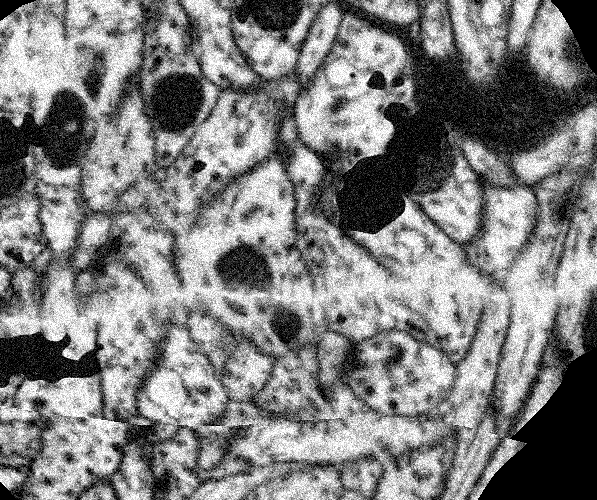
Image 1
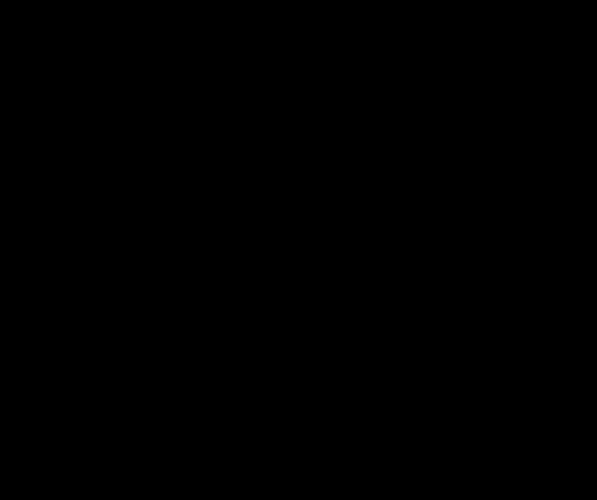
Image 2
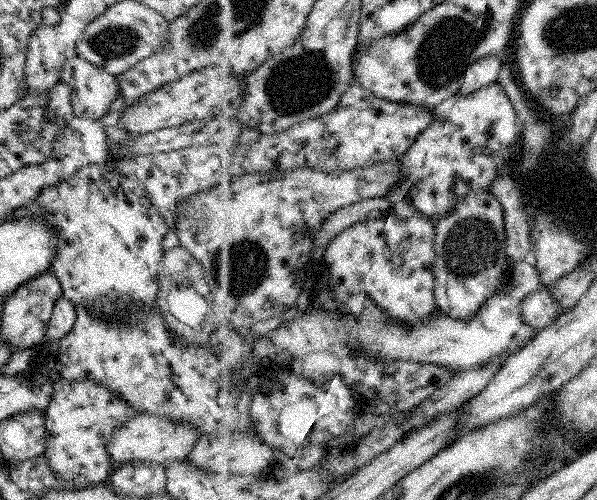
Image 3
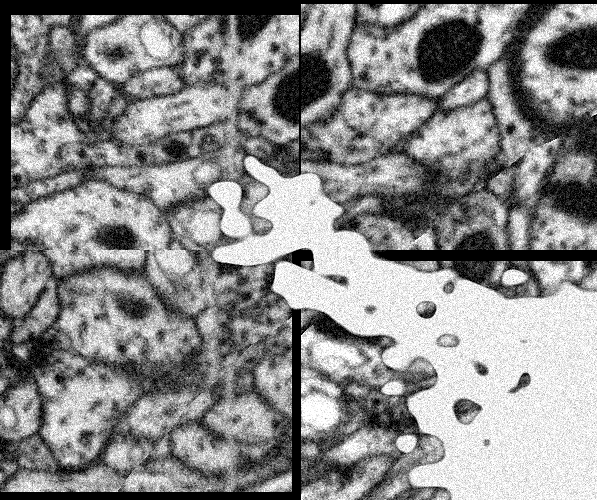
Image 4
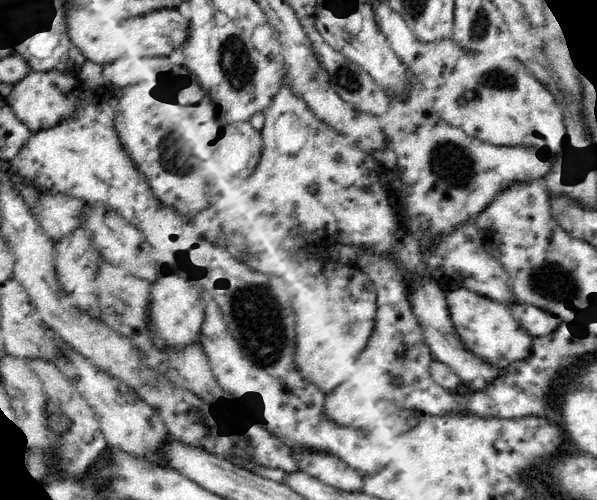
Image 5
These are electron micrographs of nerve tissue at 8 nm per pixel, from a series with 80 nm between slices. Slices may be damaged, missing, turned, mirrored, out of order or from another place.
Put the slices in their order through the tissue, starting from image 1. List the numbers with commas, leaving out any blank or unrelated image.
1, 3, 4, 5

